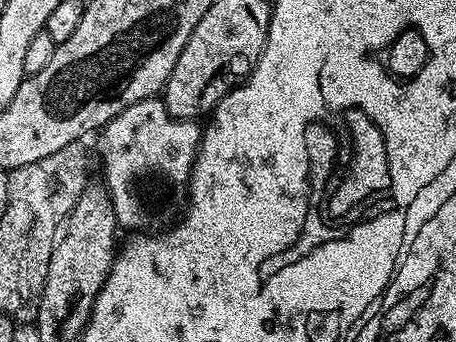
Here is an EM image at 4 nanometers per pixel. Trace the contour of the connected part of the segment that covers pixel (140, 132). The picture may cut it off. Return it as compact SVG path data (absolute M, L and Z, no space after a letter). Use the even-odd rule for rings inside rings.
M155 96L124 108L122 114L117 114L102 127L97 135L98 154L102 157L101 181L110 194L119 227L126 229L127 226L130 232L158 232L169 227L183 213L190 173L194 170L194 157L198 155L198 145L202 143L203 127L198 125L197 121L189 118L173 118L166 110L165 101Z

